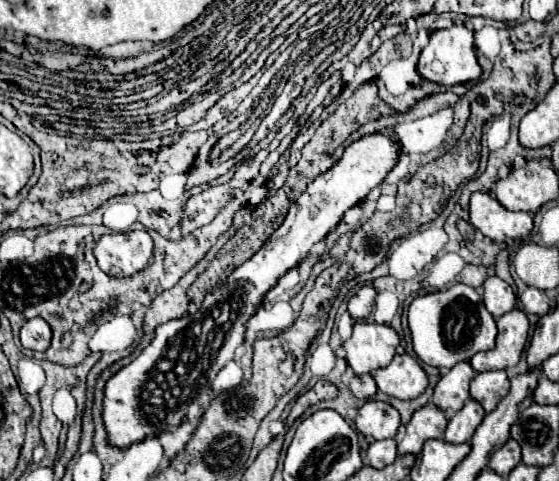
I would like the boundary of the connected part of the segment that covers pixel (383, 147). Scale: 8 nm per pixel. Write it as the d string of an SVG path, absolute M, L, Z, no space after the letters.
M371 134L371 136L365 136L357 142L353 142L349 148L345 148L341 160L331 170L319 174L307 186L307 190L297 198L297 202L291 204L287 218L269 236L269 240L261 246L261 250L255 252L247 262L237 266L227 276L225 284L217 286L217 292L211 294L215 298L215 302L209 302L209 294L207 294L203 300L203 306L191 316L191 322L185 322L185 316L183 316L183 318L159 324L159 328L155 328L155 336L149 342L149 346L143 348L143 352L131 364L123 366L105 384L103 424L105 424L105 432L107 432L107 444L111 444L115 448L127 448L135 442L149 438L149 436L163 434L165 428L179 426L185 420L189 404L193 404L197 400L197 396L207 392L211 388L211 382L215 380L217 372L227 362L233 360L235 348L239 344L243 344L243 340L245 340L245 324L257 312L265 294L277 284L277 280L281 276L287 274L287 270L295 268L309 254L313 244L323 240L327 236L327 232L339 224L339 220L343 218L343 214L349 208L359 204L375 186L379 186L385 180L385 176L395 166L397 158L399 158L399 148L391 136Z

